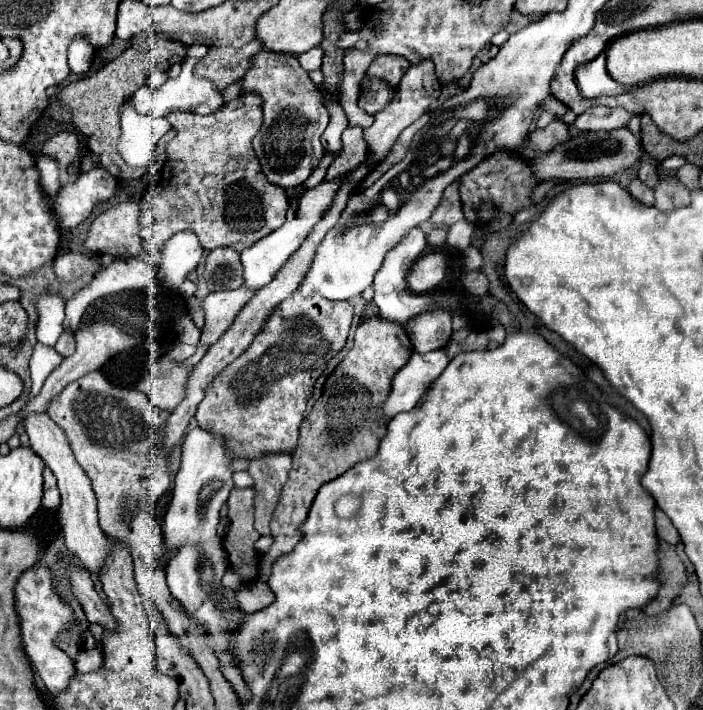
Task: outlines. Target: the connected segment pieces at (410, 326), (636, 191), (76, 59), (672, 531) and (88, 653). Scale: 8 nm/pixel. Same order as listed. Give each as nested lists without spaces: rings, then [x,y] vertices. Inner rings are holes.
[[[444,310],[424,312],[406,322],[406,330],[414,340],[416,352],[430,352],[444,348],[452,336],[452,318]]]
[[[634,178],[632,182],[630,182],[630,186],[628,186],[628,190],[630,190],[630,194],[638,200],[638,202],[642,202],[642,204],[654,204],[654,192],[648,188],[648,186],[644,186],[638,178]]]
[[[76,38],[68,50],[68,66],[72,74],[86,74],[90,70],[92,64],[92,56],[94,56],[94,48],[90,48],[90,44],[86,40]]]
[[[656,508],[656,530],[658,530],[658,538],[660,540],[664,540],[668,544],[678,544],[680,542],[678,530],[674,528],[670,518],[660,508]]]
[[[98,648],[80,650],[80,654],[76,658],[76,670],[78,672],[94,672],[94,670],[100,670],[102,662],[104,662],[102,652]]]

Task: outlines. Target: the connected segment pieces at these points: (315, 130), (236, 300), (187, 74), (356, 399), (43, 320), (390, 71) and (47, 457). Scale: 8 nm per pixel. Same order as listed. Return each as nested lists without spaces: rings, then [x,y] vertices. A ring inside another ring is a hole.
[[[268,50],[256,54],[252,68],[242,78],[242,84],[244,92],[254,92],[264,98],[264,124],[252,140],[264,176],[268,182],[282,188],[300,186],[324,156],[320,136],[328,126],[328,110],[322,92],[312,84],[296,56]]]
[[[240,286],[236,290],[224,290],[224,292],[212,292],[202,300],[202,306],[206,310],[206,326],[202,330],[200,344],[208,348],[214,344],[232,324],[232,318],[238,316],[240,308],[252,300],[256,292],[248,292],[248,288]]]
[[[186,58],[184,60],[184,68],[180,72],[178,78],[168,78],[168,82],[158,88],[158,90],[152,90],[150,86],[142,86],[138,88],[134,94],[132,94],[132,104],[134,104],[134,110],[140,112],[140,114],[150,114],[150,116],[158,116],[158,118],[164,118],[170,110],[190,110],[194,114],[212,114],[216,112],[222,104],[224,104],[224,98],[222,98],[222,92],[208,80],[204,78],[198,78],[194,76],[194,64],[198,62],[198,58]]]
[[[368,318],[358,326],[352,350],[328,376],[322,398],[314,404],[312,412],[300,426],[298,448],[292,452],[292,470],[270,522],[274,544],[260,558],[258,580],[268,582],[272,564],[280,556],[290,554],[298,540],[302,540],[302,524],[308,518],[308,510],[320,486],[344,474],[348,468],[358,464],[358,460],[368,460],[378,452],[378,444],[386,434],[386,430],[378,430],[380,410],[390,394],[394,374],[408,362],[410,354],[412,344],[404,326],[384,318]]]
[[[58,292],[40,294],[34,302],[36,306],[36,338],[46,346],[54,346],[64,332],[64,298]]]
[[[378,56],[370,68],[368,68],[368,76],[370,78],[382,78],[386,80],[392,88],[398,88],[400,78],[404,76],[404,72],[410,68],[410,62],[400,58],[400,56]]]
[[[30,414],[28,418],[24,418],[24,430],[30,436],[30,448],[44,460],[44,464],[52,470],[52,474],[58,480],[58,488],[62,494],[62,504],[60,504],[60,512],[58,512],[58,522],[60,528],[64,532],[66,538],[66,546],[70,552],[74,552],[88,570],[100,574],[104,560],[110,552],[110,544],[106,534],[102,532],[100,524],[98,524],[98,512],[96,512],[96,496],[92,490],[92,484],[88,480],[88,476],[84,474],[84,470],[80,468],[80,464],[76,462],[64,430],[60,430],[60,426],[56,422],[50,420],[48,414]]]

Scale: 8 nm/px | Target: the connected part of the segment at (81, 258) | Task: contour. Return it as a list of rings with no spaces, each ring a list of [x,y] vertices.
[[[66,252],[54,260],[54,270],[60,280],[72,280],[78,276],[92,276],[100,270],[100,260],[88,258],[78,252]]]

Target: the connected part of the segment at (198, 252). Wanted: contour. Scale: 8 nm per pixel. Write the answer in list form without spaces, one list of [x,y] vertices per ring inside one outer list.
[[[178,232],[174,234],[164,250],[162,250],[162,262],[158,278],[166,286],[180,286],[180,282],[186,280],[186,276],[196,270],[196,266],[202,260],[204,248],[200,246],[194,232]]]

